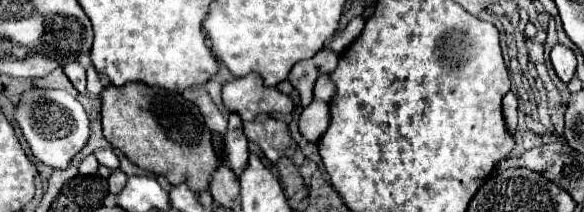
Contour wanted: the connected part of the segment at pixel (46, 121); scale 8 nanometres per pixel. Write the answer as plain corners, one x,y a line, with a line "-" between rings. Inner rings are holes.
38,89
22,93
20,103
16,105
16,121
34,153
44,165
52,169
66,169
74,155
78,155
90,137
90,121
80,101
76,101
68,91
56,89

